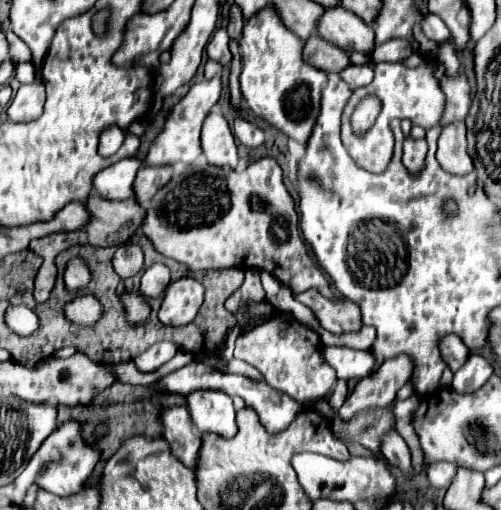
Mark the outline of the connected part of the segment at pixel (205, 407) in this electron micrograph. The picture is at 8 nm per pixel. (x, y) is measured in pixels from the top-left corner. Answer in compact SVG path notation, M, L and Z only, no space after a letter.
M192 390L186 396L186 408L200 432L216 432L224 438L234 436L236 410L228 394L216 390Z

